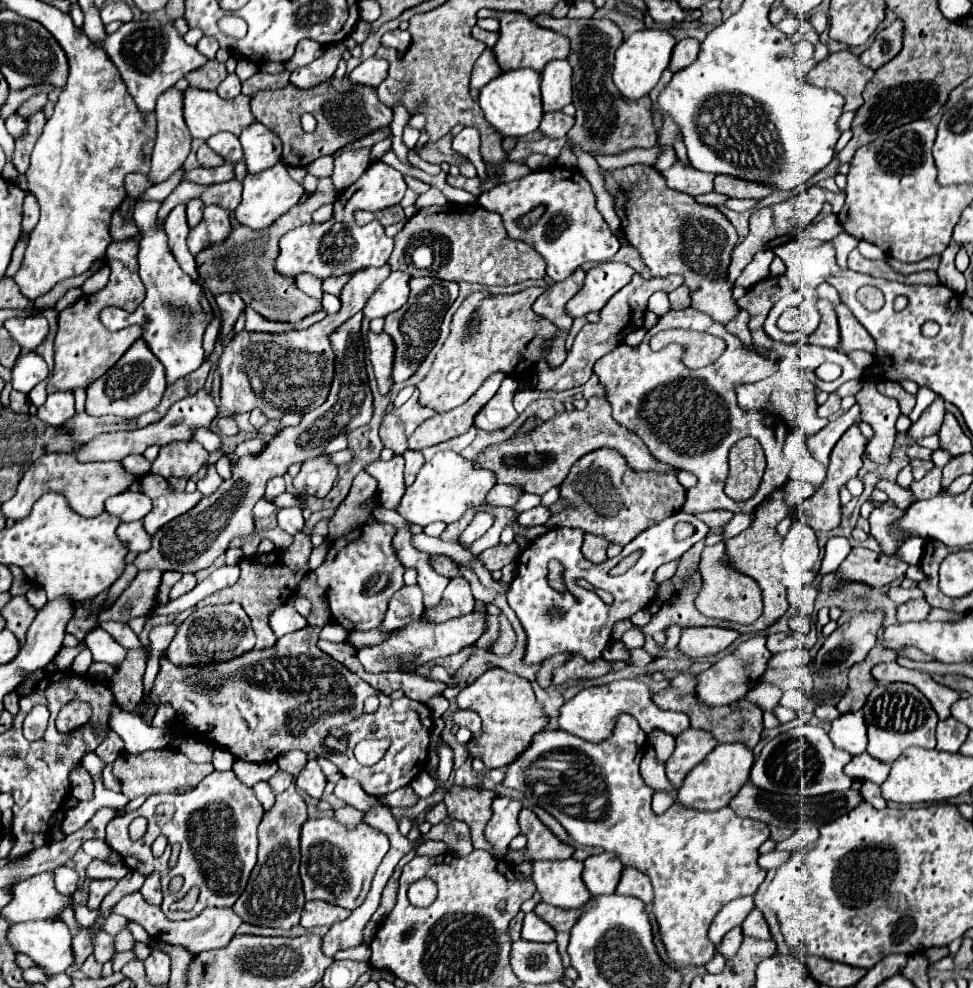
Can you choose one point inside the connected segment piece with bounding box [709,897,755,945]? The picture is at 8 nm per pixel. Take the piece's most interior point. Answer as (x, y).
(733, 914)

